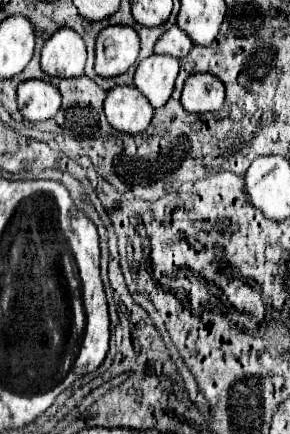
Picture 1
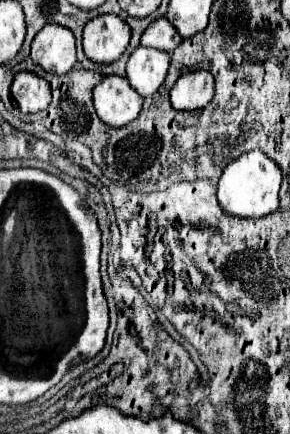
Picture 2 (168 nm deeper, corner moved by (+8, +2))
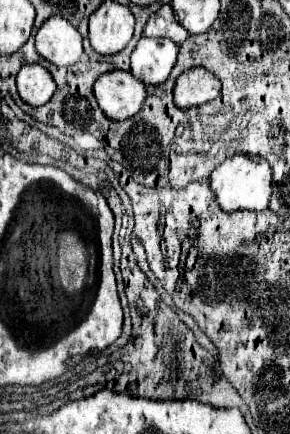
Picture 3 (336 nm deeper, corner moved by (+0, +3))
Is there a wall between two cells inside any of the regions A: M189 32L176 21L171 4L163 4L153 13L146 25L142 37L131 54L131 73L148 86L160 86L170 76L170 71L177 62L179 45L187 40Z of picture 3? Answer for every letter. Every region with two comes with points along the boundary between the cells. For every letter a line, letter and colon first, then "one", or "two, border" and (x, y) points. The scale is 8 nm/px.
A: two, border (143, 35), (169, 38), (178, 45)

